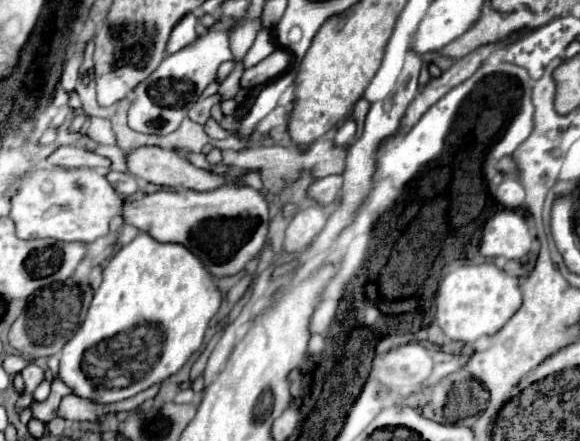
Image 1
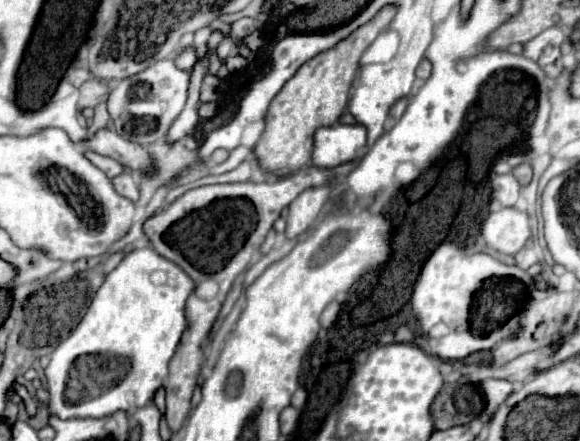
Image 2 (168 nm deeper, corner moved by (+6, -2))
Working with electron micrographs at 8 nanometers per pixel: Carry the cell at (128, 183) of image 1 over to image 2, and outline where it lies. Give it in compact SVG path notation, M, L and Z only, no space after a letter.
M128 172L118 174L116 178L112 178L112 184L120 196L126 196L128 200L138 200L138 184L132 178L132 174L128 174Z

